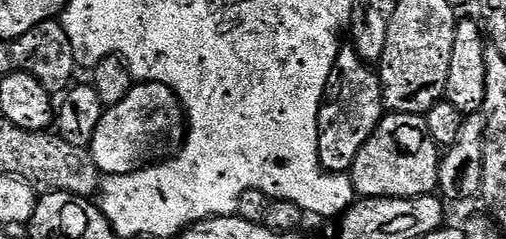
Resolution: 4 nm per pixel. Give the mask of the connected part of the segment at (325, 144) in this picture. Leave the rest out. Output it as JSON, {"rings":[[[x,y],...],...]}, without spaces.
{"rings":[[[341,45],[338,60],[334,60],[330,80],[324,89],[324,102],[320,105],[320,119],[318,120],[320,167],[329,174],[347,175],[354,164],[354,156],[358,156],[358,152],[362,152],[362,144],[366,144],[366,140],[370,140],[370,136],[378,128],[385,113],[384,93],[379,73],[369,63],[362,61],[358,52],[353,50],[351,45]]]}

